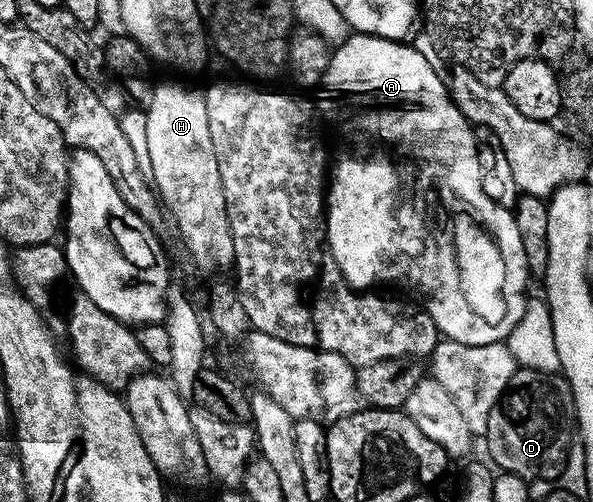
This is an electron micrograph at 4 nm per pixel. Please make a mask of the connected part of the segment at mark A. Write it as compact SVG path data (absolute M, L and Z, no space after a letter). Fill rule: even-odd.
M353 32L347 41L339 42L332 49L332 58L326 69L326 75L322 82L322 89L328 92L328 109L332 112L332 117L336 120L336 125L340 128L340 133L344 136L344 146L340 149L340 162L336 165L336 170L331 170L330 184L326 189L326 220L328 223L328 246L334 255L334 263L338 263L338 267L342 271L342 275L347 279L349 285L357 291L368 291L371 285L409 285L422 302L422 308L430 315L430 319L434 319L434 323L438 327L441 338L457 341L458 343L466 343L467 345L485 345L486 343L501 343L514 331L514 327L524 317L524 312L528 310L530 294L528 294L528 277L530 278L530 270L526 263L526 251L522 247L522 235L518 235L518 227L516 226L516 218L511 208L494 203L494 199L490 199L490 195L486 195L486 191L482 191L482 179L484 178L484 170L480 168L480 151L478 142L473 129L469 122L464 120L462 111L452 102L452 94L449 86L442 78L436 74L436 69L419 53L416 49L411 49L411 44L402 41L387 41L381 37L371 37L369 33ZM340 93L352 93L348 98L344 98Z

